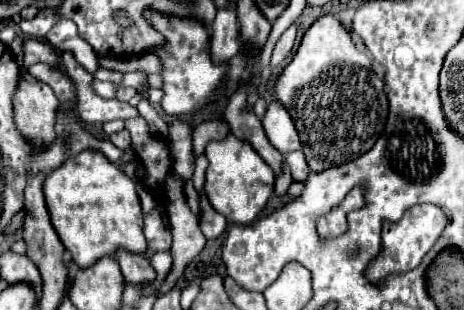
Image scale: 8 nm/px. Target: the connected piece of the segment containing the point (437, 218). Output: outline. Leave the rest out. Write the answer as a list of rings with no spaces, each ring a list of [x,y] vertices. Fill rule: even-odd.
[[[422,204],[422,206],[410,208],[400,222],[384,222],[384,228],[382,228],[382,250],[368,264],[368,268],[364,270],[364,276],[372,284],[380,284],[388,276],[404,274],[404,272],[414,270],[422,262],[422,258],[430,252],[430,248],[436,244],[436,240],[440,238],[440,234],[442,234],[446,224],[448,224],[446,214],[438,206],[432,206],[432,204]]]

